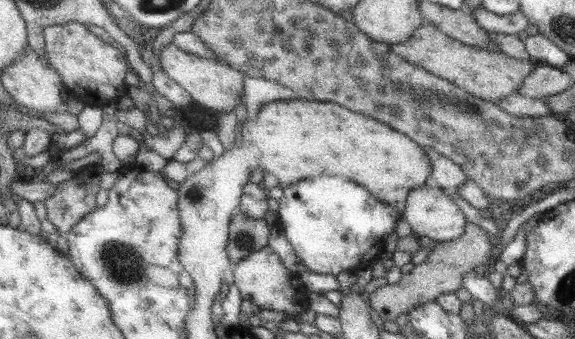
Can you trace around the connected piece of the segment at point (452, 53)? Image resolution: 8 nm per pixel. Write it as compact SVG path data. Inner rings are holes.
M431 23L419 25L405 42L392 44L389 49L401 59L419 65L431 74L448 80L475 97L492 103L499 98L517 93L522 78L525 78L534 66L534 61L530 58L514 59L497 51L478 49L453 40Z

